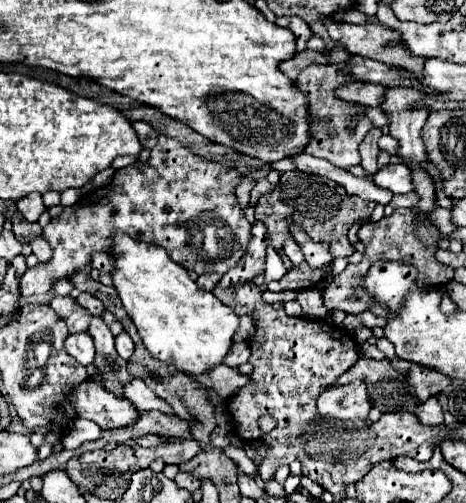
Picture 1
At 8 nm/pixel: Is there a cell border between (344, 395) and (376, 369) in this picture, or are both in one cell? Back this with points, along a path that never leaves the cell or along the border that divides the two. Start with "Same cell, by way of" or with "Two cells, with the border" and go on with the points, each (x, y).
Two cells, with the border (334, 387), (344, 386), (346, 383), (354, 382), (356, 379), (365, 381), (368, 390), (369, 402), (372, 404), (372, 406)

